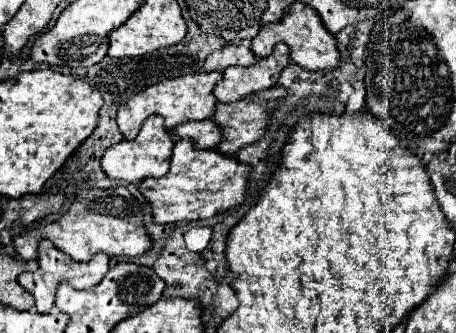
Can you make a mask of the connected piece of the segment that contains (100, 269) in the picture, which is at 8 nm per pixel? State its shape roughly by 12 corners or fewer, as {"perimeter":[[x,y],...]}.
{"perimeter":[[39,240],[39,270],[17,282],[35,310],[53,310],[62,281],[85,290],[109,270],[109,258],[75,262],[51,240]]}

